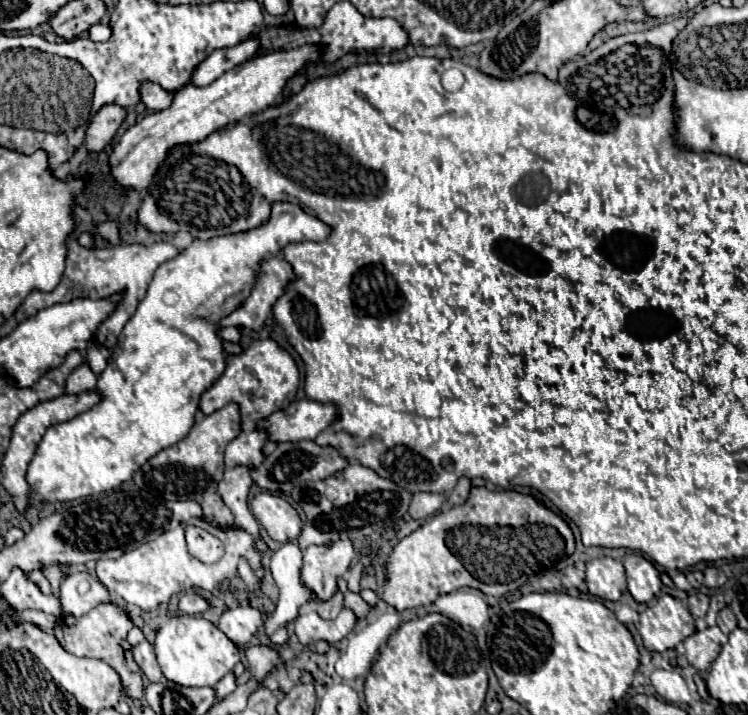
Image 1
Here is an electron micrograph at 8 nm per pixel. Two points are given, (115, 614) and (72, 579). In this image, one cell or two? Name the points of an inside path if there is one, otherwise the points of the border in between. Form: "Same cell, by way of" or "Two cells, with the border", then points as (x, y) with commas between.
Two cells, with the border (61, 617), (72, 615), (79, 618), (101, 603), (113, 602), (115, 600)

